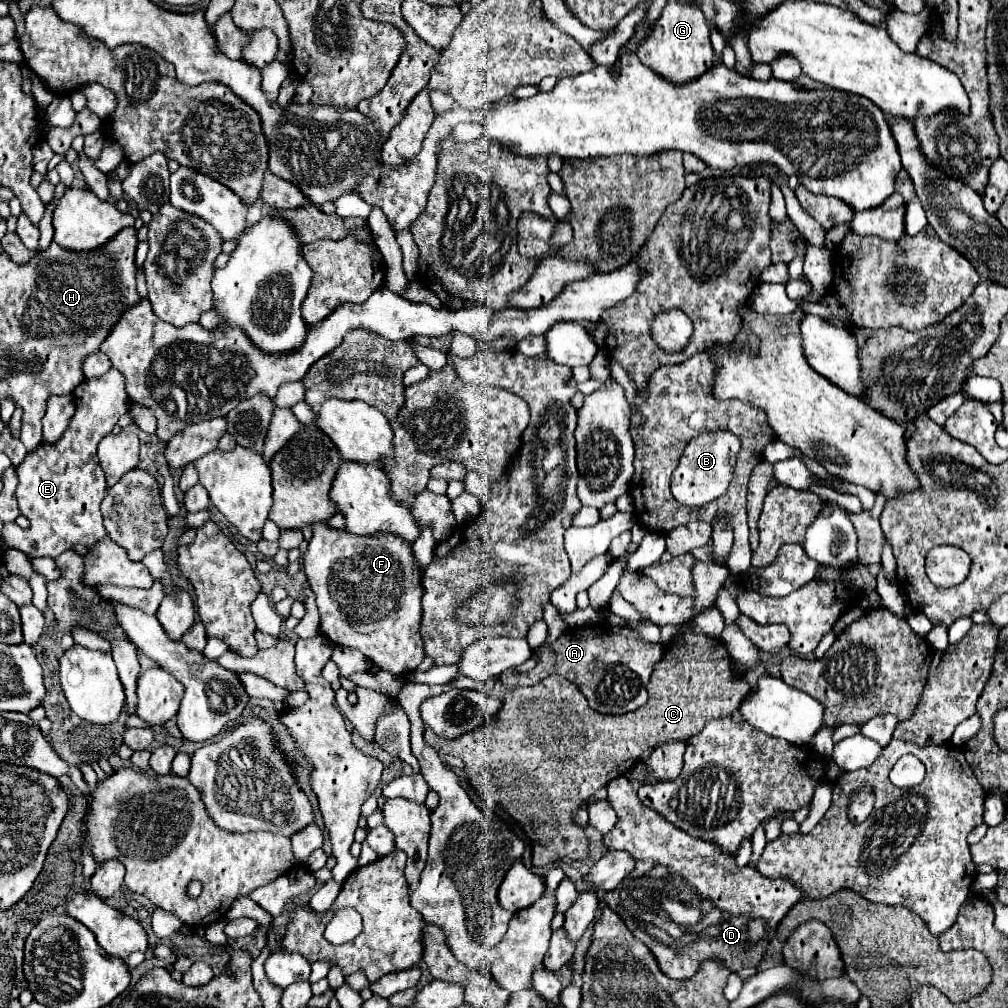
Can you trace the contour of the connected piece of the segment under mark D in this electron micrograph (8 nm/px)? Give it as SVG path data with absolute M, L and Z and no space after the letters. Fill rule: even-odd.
M625 776L611 780L607 784L607 794L607 800L615 808L619 820L615 828L603 836L603 844L607 850L629 852L635 858L635 870L615 890L605 894L605 902L613 912L619 914L631 934L651 950L659 970L673 980L687 980L697 974L705 960L713 958L723 962L723 966L727 966L731 972L739 972L741 968L757 968L769 940L775 936L777 924L793 908L793 904L805 898L805 894L791 886L791 882L781 878L769 880L761 876L755 866L737 868L735 858L723 854L711 842L693 838L675 828L671 822L655 814L639 800L637 792ZM657 910L669 912L671 920L657 920Z

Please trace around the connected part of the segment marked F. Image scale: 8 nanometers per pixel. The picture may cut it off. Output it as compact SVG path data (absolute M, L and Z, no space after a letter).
M315 522L311 528L313 538L305 552L303 572L315 594L315 602L321 616L321 632L335 644L357 648L385 672L391 672L395 676L405 676L413 672L425 658L425 654L423 654L423 640L419 634L419 624L423 616L421 608L423 586L419 566L411 552L411 544L403 542L393 534L375 534L375 536L343 534L343 530L329 528L323 522Z

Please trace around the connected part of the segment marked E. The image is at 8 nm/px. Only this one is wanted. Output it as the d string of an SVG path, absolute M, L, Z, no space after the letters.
M109 370L99 378L83 380L73 392L73 404L75 414L63 436L55 444L37 446L17 466L19 510L31 526L25 530L15 522L4 523L2 537L9 548L23 550L29 558L55 558L75 544L93 546L107 534L99 510L107 484L95 452L101 438L129 410L125 379L117 370Z

